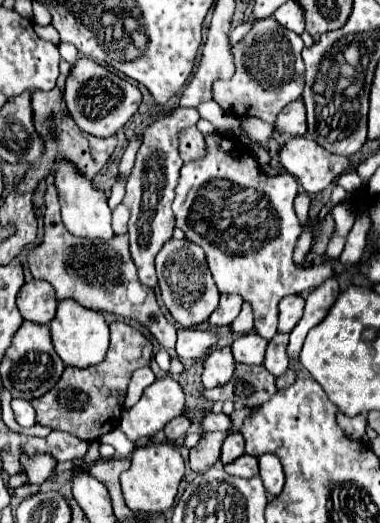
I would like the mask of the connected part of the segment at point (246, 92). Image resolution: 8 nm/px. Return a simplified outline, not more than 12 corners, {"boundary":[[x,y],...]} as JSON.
{"boundary":[[273,17],[233,45],[213,99],[273,123],[303,93],[303,41]]}

